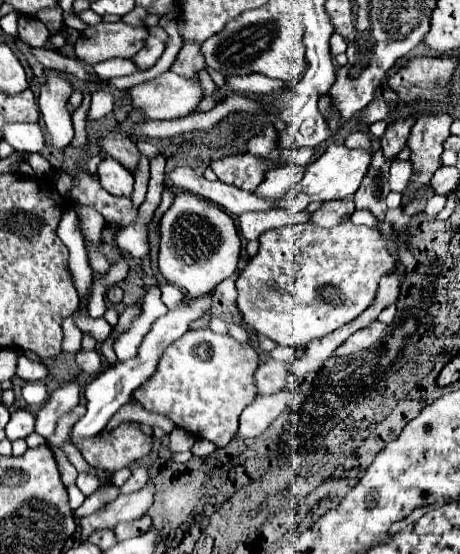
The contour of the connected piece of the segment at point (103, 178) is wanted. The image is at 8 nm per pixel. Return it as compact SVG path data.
M106 158L98 164L98 182L104 190L108 190L114 196L130 196L134 176L116 160Z

